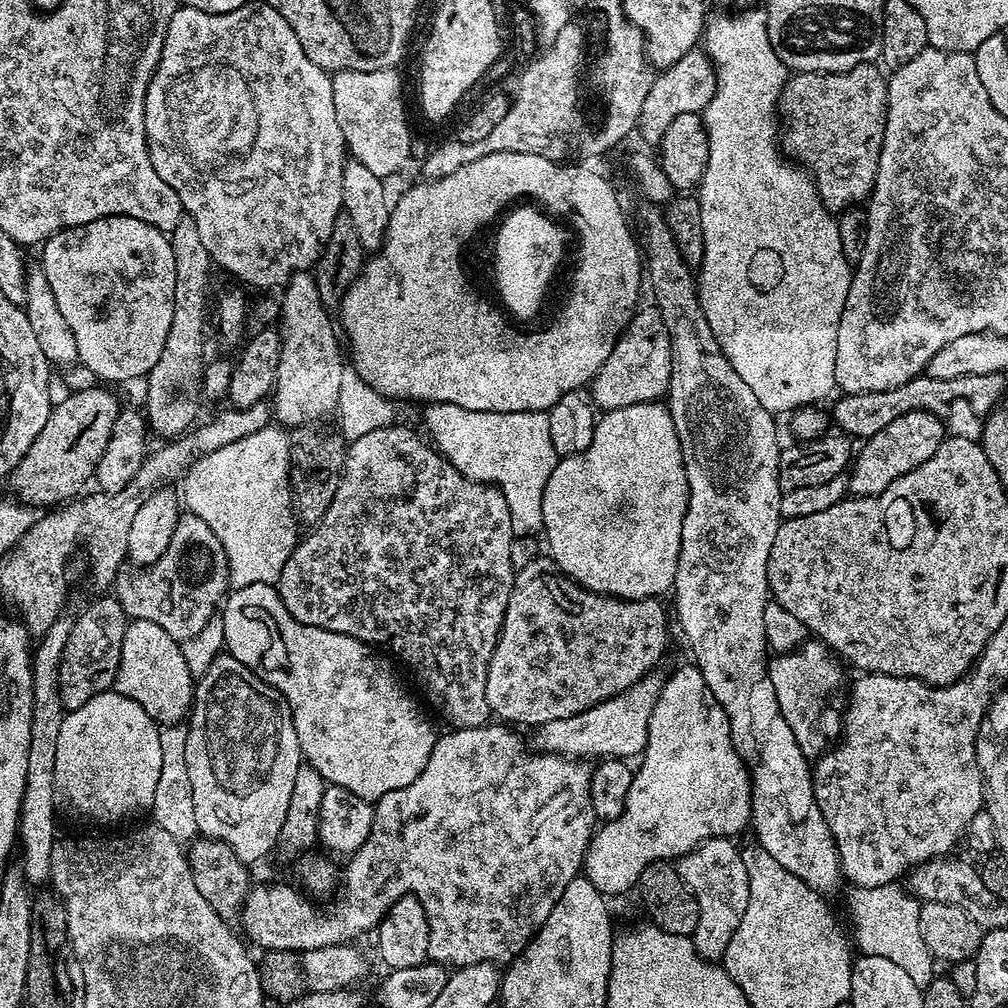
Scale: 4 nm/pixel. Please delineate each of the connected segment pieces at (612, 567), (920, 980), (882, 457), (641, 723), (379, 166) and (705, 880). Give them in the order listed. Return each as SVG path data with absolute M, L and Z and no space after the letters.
M663 403L635 404L622 406L618 410L603 413L595 421L593 437L585 443L580 452L555 461L549 481L546 482L545 494L542 498L542 536L548 539L550 559L570 580L576 581L582 588L592 592L603 592L606 596L619 596L622 600L647 600L663 597L663 592L676 583L678 570L678 554L682 542L682 522L686 518L688 505L688 483L686 482L686 466L682 462L682 450L678 442L678 434L674 430L674 422L667 407Z
M900 886L891 890L872 890L865 896L868 897L865 898L864 904L858 905L852 912L852 924L856 927L856 944L861 948L859 951L865 956L890 958L890 962L902 966L902 970L906 970L906 974L914 978L914 986L922 990L927 988L934 978L934 957L922 942L921 901Z
M909 410L906 414L894 418L894 422L886 426L886 430L878 430L878 434L859 445L846 480L847 491L856 498L882 494L882 490L889 488L898 478L910 474L910 470L922 466L922 462L930 459L945 438L943 421L929 412Z
M656 674L646 675L624 693L612 696L588 711L539 725L534 736L535 749L579 760L628 760L630 756L639 757L648 744L650 714L657 704L663 683L663 679L656 677Z
M381 70L378 72L332 72L332 98L334 114L344 139L347 155L353 160L362 162L370 174L381 178L389 178L408 160L408 151L412 148L412 140L408 137L408 116L404 113L404 92L400 89L399 71Z
M715 836L690 849L674 864L676 873L698 902L700 921L692 931L692 941L700 957L713 962L723 961L726 946L730 946L730 938L734 938L734 930L738 928L750 898L750 880L746 874L744 857L741 849L736 849L732 844L735 843L729 837Z

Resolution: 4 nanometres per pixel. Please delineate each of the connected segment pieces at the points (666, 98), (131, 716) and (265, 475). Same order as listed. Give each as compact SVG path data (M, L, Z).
M693 50L687 52L682 59L674 62L674 66L663 69L653 79L650 90L646 90L646 98L642 106L637 109L638 132L645 147L659 147L661 138L667 127L678 118L678 114L690 114L691 112L703 113L704 107L715 97L718 92L718 76L714 71L714 65L703 51Z
M109 690L99 692L65 715L54 750L54 786L57 797L78 815L92 820L120 820L131 812L151 809L154 790L158 790L158 774L162 774L160 728L138 702L126 698L119 690Z
M271 427L258 430L254 434L246 434L246 438L238 438L238 442L230 442L230 446L222 446L222 450L214 450L205 456L199 456L188 471L182 477L182 483L178 488L179 495L182 497L182 504L193 512L192 516L200 521L212 533L212 539L224 551L224 560L228 563L228 580L232 588L241 588L242 586L254 586L254 582L262 582L263 584L275 585L279 581L282 574L282 566L286 566L286 562L290 558L294 545L297 543L296 528L298 529L298 521L292 510L292 489L290 487L290 440L284 437L283 431L272 432Z

